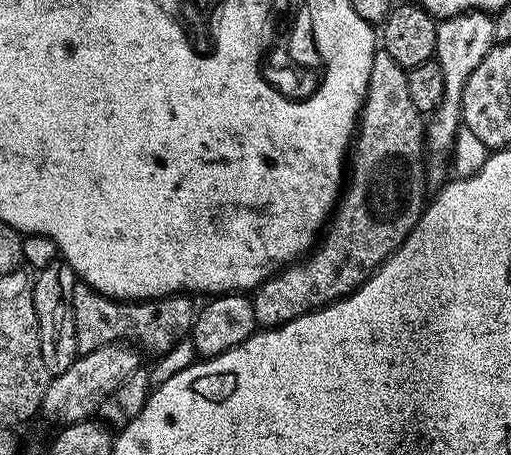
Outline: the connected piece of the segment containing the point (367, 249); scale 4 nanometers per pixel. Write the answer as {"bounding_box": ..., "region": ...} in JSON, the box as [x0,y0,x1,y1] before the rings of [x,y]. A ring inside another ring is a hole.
{"bounding_box":[251,50,429,329],"region":[[[383,50],[377,51],[370,70],[368,96],[360,107],[358,127],[350,149],[350,171],[346,176],[346,187],[314,250],[296,263],[281,267],[251,293],[254,318],[261,329],[280,328],[294,318],[316,312],[327,304],[333,304],[335,300],[344,299],[361,288],[373,272],[399,250],[426,207],[429,192],[428,168],[424,165],[424,156],[426,120],[410,98],[408,73],[402,66],[398,66],[398,62],[394,62],[394,58],[390,58],[390,54]]]}

